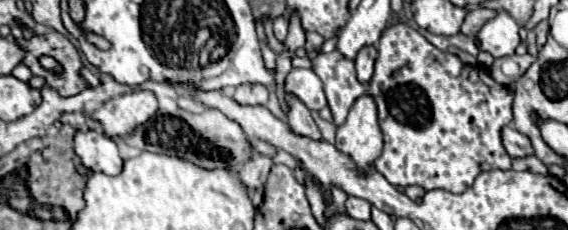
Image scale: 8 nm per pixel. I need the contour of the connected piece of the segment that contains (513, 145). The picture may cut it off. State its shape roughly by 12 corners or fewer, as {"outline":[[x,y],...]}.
{"outline":[[503,129],[503,145],[511,159],[533,155],[529,137]]}

